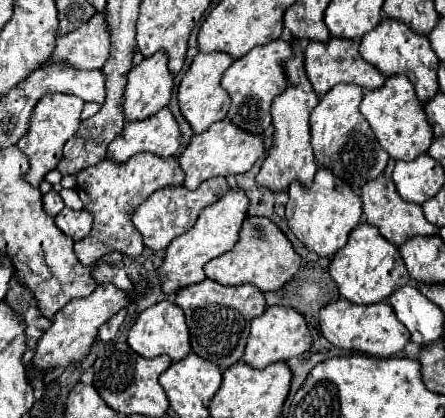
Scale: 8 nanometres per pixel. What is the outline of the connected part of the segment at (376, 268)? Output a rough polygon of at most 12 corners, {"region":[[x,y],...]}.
{"region":[[371,224],[351,230],[329,272],[355,304],[409,284],[399,250]]}

